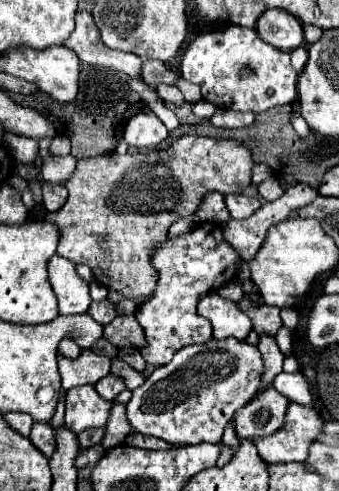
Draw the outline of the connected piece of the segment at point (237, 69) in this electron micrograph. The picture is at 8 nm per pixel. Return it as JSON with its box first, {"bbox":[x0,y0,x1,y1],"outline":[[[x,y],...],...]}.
{"bbox":[180,25,298,113],"outline":[[[228,25],[224,31],[198,33],[182,57],[180,73],[202,89],[202,97],[218,109],[260,113],[296,99],[298,73],[290,65],[290,53],[278,51],[258,37],[254,29]]]}

